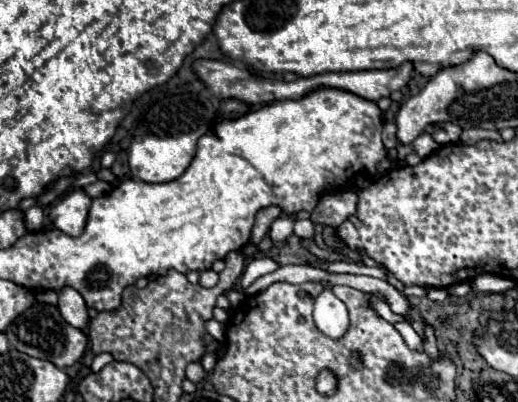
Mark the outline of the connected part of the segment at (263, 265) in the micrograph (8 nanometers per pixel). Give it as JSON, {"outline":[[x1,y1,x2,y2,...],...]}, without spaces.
{"outline":[[257,256,257,258,253,258,253,260,247,264,241,282,243,282,243,286,249,286,249,278,251,278,251,282,253,282,253,278,259,278,259,276,263,276,263,274,275,272,275,268,277,268,277,264,275,264,271,258]]}

